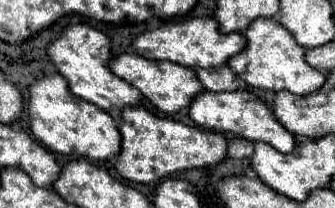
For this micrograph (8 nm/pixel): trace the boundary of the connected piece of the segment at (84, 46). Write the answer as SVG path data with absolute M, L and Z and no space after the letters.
M77 23L77 25L69 25L59 39L55 39L49 45L49 57L55 63L55 67L59 69L61 75L67 77L71 91L89 101L95 103L97 107L101 107L103 111L123 111L125 107L137 107L145 101L145 97L127 81L119 79L117 75L113 75L113 71L109 69L109 61L111 61L111 41L105 33L93 29L91 25L85 23Z

